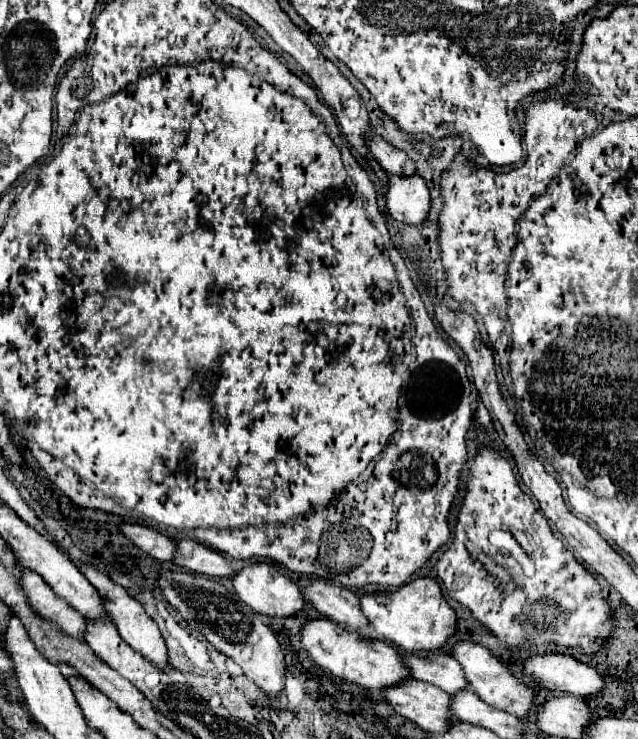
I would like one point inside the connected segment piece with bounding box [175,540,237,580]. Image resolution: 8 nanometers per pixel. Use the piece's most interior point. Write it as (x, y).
(199, 559)

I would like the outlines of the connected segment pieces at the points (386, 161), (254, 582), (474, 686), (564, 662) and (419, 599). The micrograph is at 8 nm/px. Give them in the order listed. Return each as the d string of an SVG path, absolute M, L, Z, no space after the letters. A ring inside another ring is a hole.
M373 130L369 132L369 150L383 166L383 170L393 176L413 176L417 172L415 162L403 150L397 150L391 144L383 142L379 136L373 134Z
M253 562L235 576L233 584L235 584L235 592L237 592L239 600L243 604L251 606L251 610L255 610L257 614L299 616L305 610L305 602L303 602L297 582L289 576L289 570L285 570L283 566L275 566L275 564L267 564L267 562Z
M459 642L453 648L453 658L457 658L457 662L461 662L465 676L469 678L469 688L473 692L477 692L489 706L509 712L521 720L531 712L533 702L535 702L533 684L525 684L523 680L515 678L489 650L485 650L479 644L473 644L473 642Z
M543 654L525 660L525 674L543 684L551 692L563 692L571 696L595 696L601 694L605 684L597 670L571 656Z
M417 578L399 590L383 590L381 596L377 594L363 594L361 598L363 614L369 618L371 628L387 638L389 642L397 644L405 652L419 652L419 650L437 650L447 644L449 638L457 632L457 616L453 608L441 594L439 584L433 578Z

